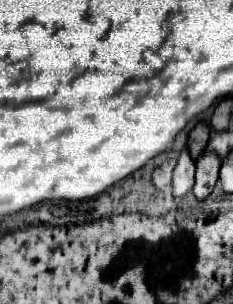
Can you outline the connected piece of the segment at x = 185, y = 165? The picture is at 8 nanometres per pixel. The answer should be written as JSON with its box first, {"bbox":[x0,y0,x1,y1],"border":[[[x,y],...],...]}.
{"bbox":[173,149,195,199],"border":[[[187,149],[181,151],[177,167],[173,171],[173,197],[181,199],[185,197],[195,185],[195,161],[187,153]]]}

